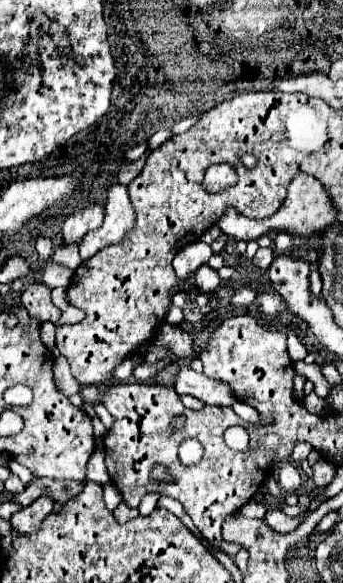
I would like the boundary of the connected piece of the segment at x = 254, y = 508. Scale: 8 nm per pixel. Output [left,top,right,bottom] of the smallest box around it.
[240,499,267,519]

